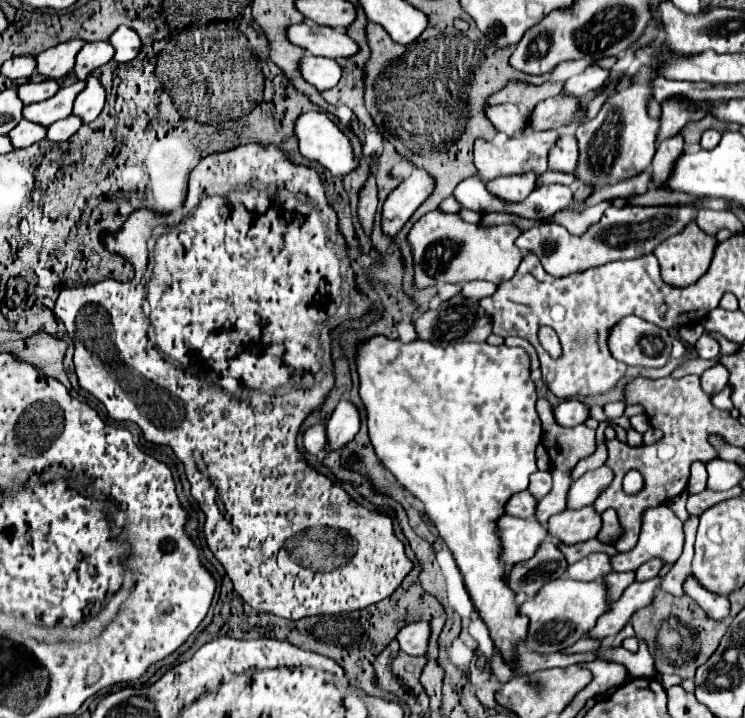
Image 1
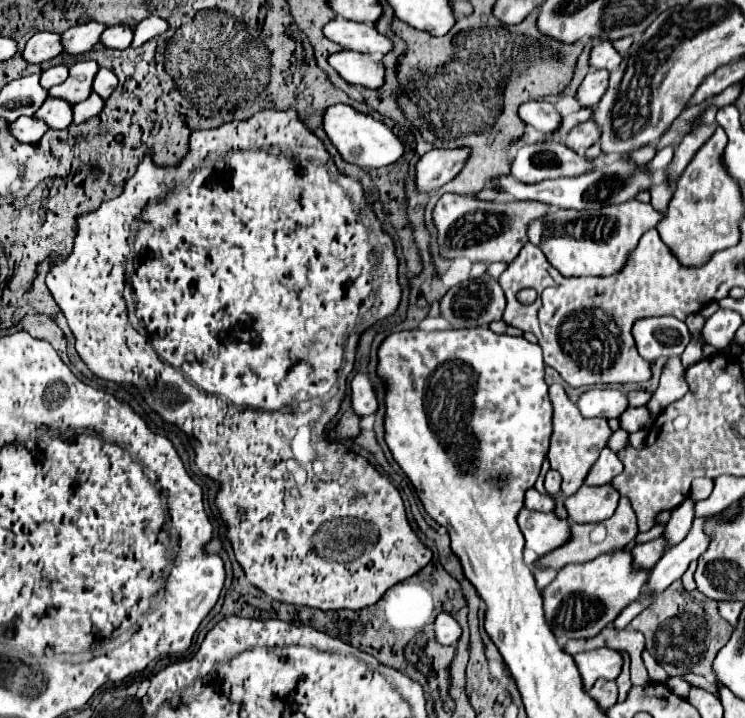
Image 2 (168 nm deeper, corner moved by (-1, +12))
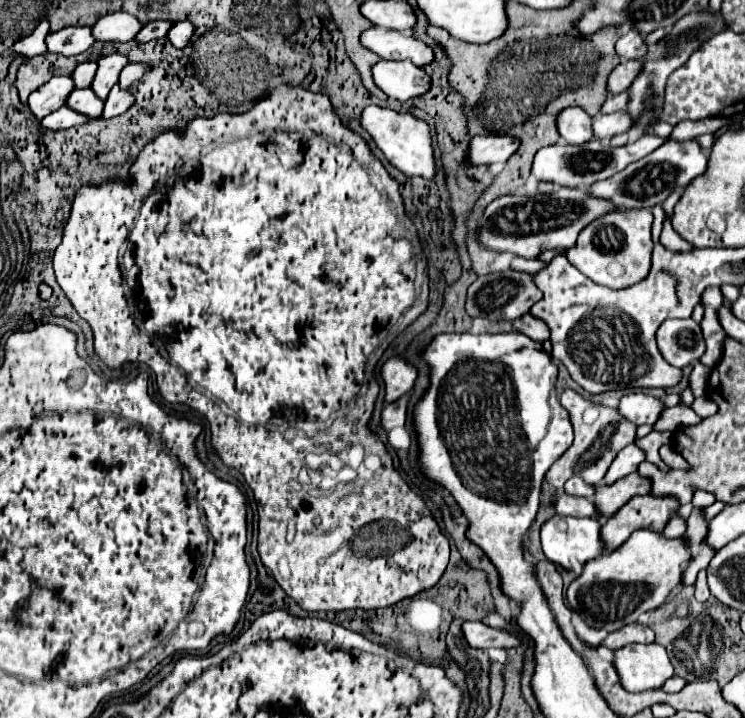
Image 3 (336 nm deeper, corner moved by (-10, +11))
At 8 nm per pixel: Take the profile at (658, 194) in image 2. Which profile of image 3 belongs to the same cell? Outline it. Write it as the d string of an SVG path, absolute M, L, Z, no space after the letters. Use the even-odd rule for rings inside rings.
M665 219L665 223L663 223L661 245L663 245L665 249L669 249L669 251L675 251L675 253L685 253L685 251L693 251L693 249L695 249L691 243L683 241L683 239L675 233L675 229L671 227L671 223L669 223L667 219Z

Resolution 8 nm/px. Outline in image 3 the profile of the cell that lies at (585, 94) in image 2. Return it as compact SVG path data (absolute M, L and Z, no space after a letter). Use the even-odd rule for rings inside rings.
M623 61L619 63L613 73L609 75L609 93L623 93L627 89L627 85L631 85L631 81L635 81L635 77L639 75L639 65L643 65L643 61Z

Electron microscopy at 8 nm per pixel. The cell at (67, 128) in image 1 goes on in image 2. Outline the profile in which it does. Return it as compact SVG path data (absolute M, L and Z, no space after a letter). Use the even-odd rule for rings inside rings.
M92 92L84 102L74 104L74 124L82 124L88 118L96 116L102 110L102 106L104 106L104 100Z

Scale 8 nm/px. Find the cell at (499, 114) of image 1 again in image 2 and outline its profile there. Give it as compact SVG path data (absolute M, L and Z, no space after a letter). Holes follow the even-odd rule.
M534 100L524 102L518 108L518 116L520 116L520 120L526 122L526 126L532 126L546 134L554 132L560 124L558 110L548 102L534 102Z

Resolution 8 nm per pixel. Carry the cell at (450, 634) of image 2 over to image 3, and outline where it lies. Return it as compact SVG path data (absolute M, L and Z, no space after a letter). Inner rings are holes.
M465 621L463 623L463 635L471 647L481 647L481 649L489 649L489 647L511 649L511 647L521 645L521 641L515 635L511 635L507 631L491 629L481 621Z

